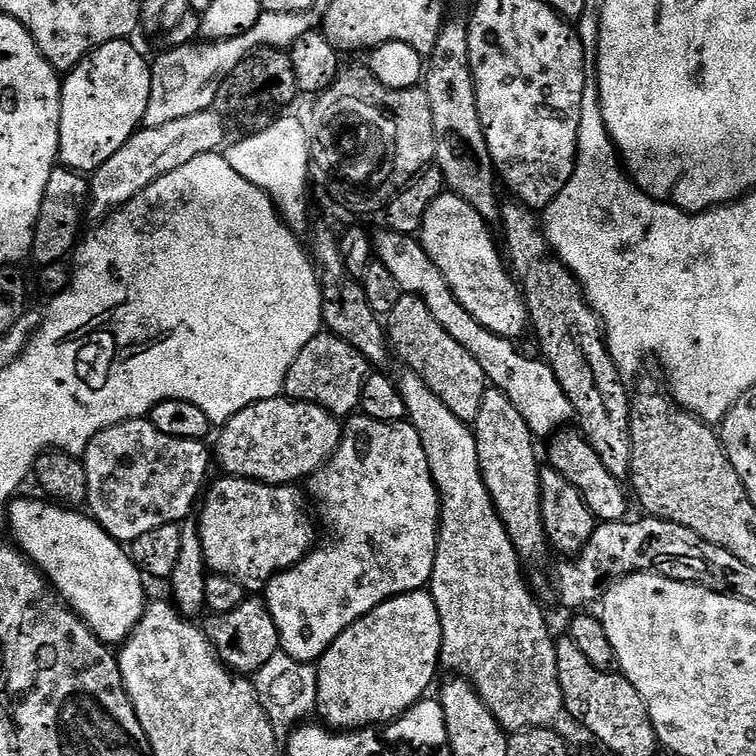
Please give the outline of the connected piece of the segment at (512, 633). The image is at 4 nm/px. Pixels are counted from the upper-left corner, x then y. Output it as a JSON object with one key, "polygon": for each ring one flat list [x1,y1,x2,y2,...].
{"polygon":[[407,370,401,371,400,378,395,381,396,389,400,391,400,397,402,398,402,402,406,406,406,420,407,423,410,423,414,426,414,430,418,434,418,438,422,442,422,450,426,454,426,462,428,463,428,470,432,475,432,480,436,483,436,494,440,497,440,526,438,529,438,535,436,537,436,557,434,558,434,570,432,571,432,575,430,577,430,591,432,597,434,598,434,602,438,606,438,618,440,619,440,625,442,626,442,646,440,647,440,662,443,668,443,671,448,671,448,674,455,674,457,677,463,678,468,681,469,684,475,688,476,693,480,695,482,698,482,702,486,707,488,707,492,713,494,714,494,718,500,723,501,728,504,729,505,732,511,734,513,732,522,732,527,728,546,728,552,725,555,725,557,722,556,719,559,716,562,716,564,712,564,699,561,696,560,690,560,683,558,682,558,674,556,670,556,647,554,645,553,637,548,637,548,624,544,621,544,612,542,609,536,605,535,600,532,598,531,594,528,593,527,588,524,586,523,580,519,576,520,567,522,567,522,561,519,556,516,555,516,547,512,544,512,539,508,537,508,531,504,529,504,524,500,521,500,517,497,516,495,508,492,507,492,499,490,498,490,494,486,490,486,486,484,485,484,479,480,477,480,467,478,466,478,450,476,449,476,434,475,431,465,421,459,420,458,417,450,410,448,406,443,404,441,400,436,397,434,394,434,390,430,390,430,386,426,386,426,382,422,382,422,378,418,378,418,374,416,372,409,372]]}

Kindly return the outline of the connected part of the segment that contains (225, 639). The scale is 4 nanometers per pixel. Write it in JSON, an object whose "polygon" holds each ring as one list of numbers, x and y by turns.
{"polygon":[[245,598,242,606,235,607,221,616,212,614,202,624,202,631,212,645,212,651,220,658,220,663,237,674,255,674,266,662,281,651,278,626,268,613,268,605,260,598]]}

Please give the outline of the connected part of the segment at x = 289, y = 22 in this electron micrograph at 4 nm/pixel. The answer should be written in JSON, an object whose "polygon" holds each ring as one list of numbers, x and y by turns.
{"polygon":[[311,12,298,14,261,13,261,16,242,35,233,39,217,40,199,44,187,44,182,47,168,48,151,63,150,97,146,114,143,115,143,127,153,128,175,118,186,118,189,114,209,111,216,100,220,83,237,68,238,63,258,48,290,48,302,34,313,31,318,24,317,15]]}

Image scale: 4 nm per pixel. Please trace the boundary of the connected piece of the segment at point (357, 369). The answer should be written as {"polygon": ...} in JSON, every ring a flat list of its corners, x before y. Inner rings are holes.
{"polygon":[[324,330,310,338,306,346,294,358,284,379,283,395,289,400,301,400,307,404,317,404,337,418,348,418,359,409,362,386,370,374,370,365,362,354,342,338]]}

